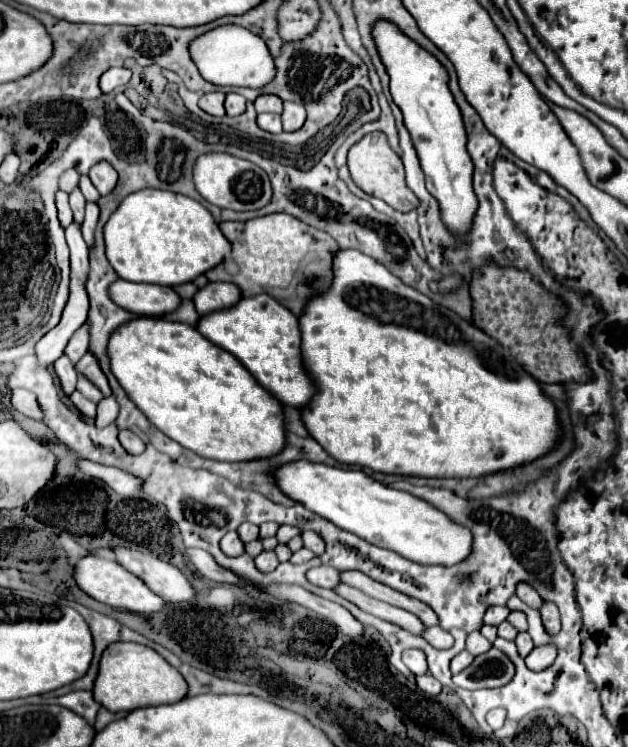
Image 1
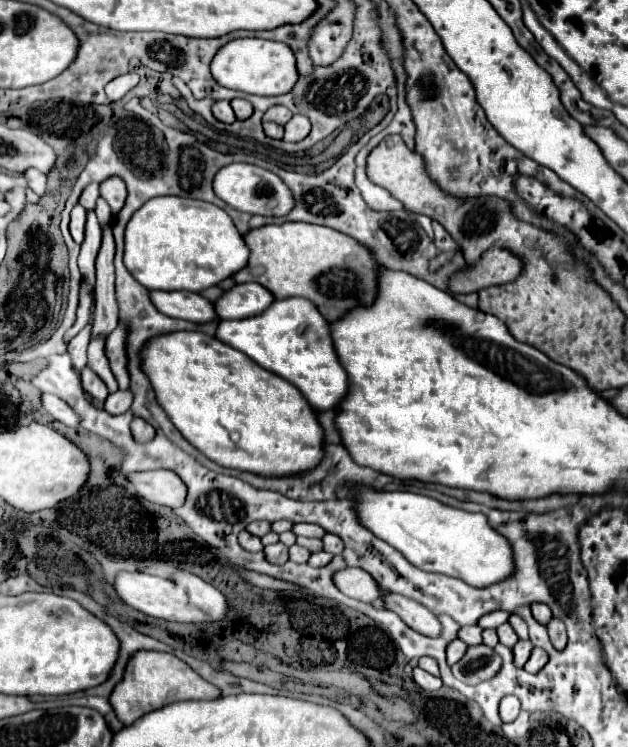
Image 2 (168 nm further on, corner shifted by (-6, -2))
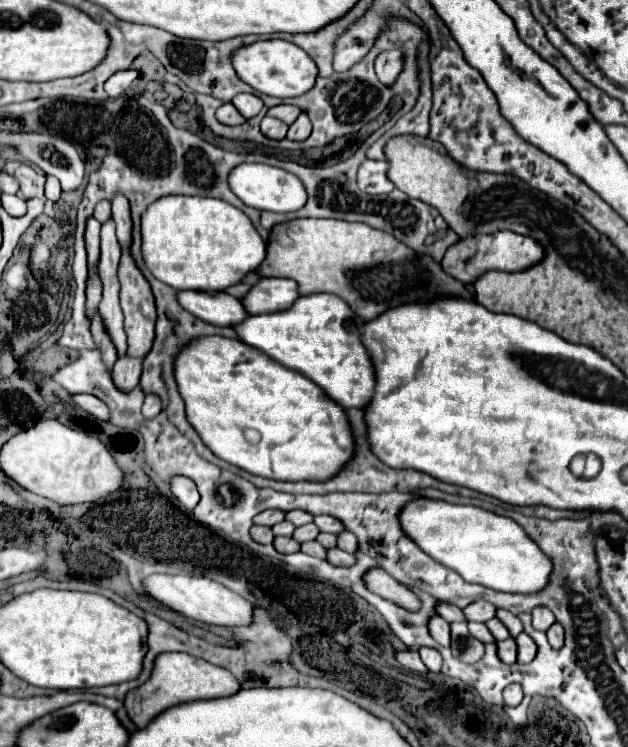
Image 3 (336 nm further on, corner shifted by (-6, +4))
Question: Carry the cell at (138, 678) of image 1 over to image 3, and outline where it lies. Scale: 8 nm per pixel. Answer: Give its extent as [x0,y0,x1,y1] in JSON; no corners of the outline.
[124,652,240,728]

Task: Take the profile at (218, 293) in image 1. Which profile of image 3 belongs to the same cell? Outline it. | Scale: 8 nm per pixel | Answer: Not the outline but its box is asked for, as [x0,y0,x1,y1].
[242,278,298,314]

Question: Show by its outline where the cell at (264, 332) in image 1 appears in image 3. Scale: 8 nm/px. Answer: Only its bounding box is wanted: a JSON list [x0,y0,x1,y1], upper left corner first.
[232,294,374,408]

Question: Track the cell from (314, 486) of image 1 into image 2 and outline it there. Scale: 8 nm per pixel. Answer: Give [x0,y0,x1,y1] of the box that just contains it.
[352,486,514,588]

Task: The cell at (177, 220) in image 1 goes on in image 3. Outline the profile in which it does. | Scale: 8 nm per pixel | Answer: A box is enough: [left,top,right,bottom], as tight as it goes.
[142,196,266,292]

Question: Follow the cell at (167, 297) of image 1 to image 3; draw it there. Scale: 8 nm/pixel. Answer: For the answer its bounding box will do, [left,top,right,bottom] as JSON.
[176,290,248,326]

